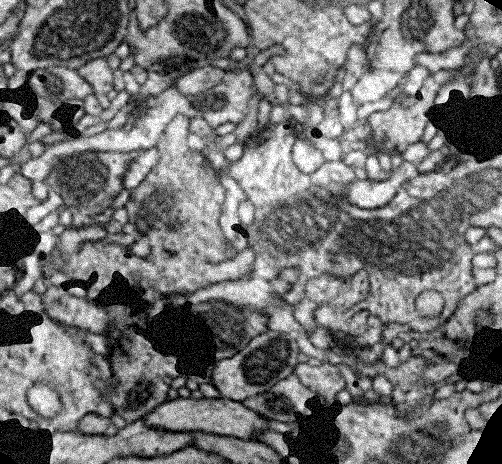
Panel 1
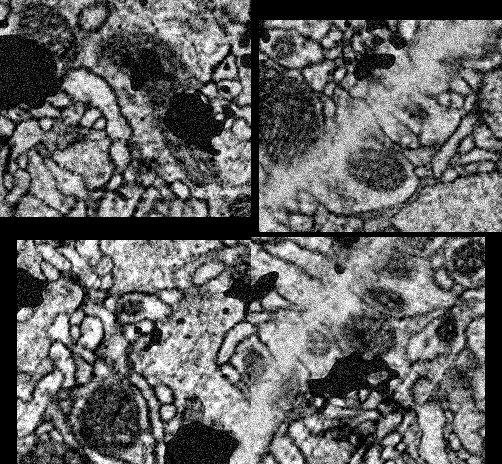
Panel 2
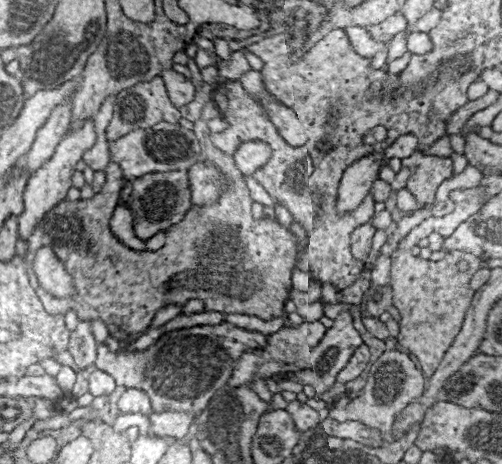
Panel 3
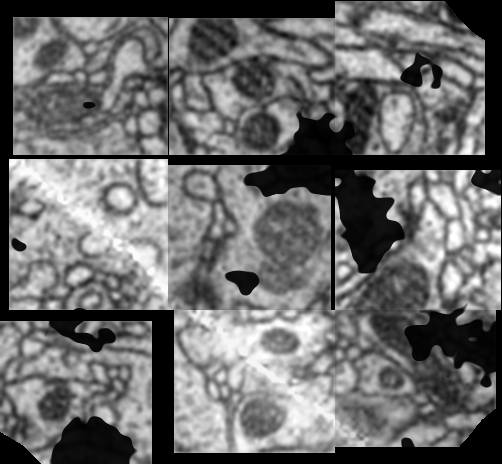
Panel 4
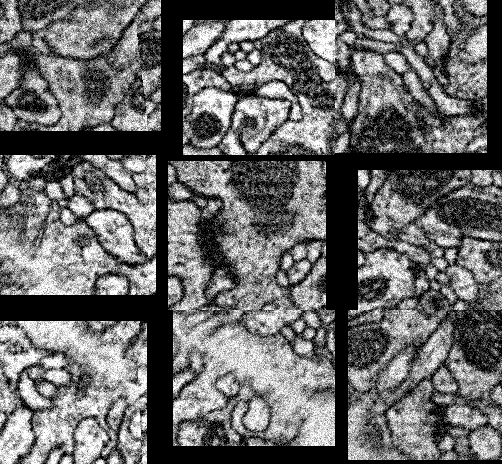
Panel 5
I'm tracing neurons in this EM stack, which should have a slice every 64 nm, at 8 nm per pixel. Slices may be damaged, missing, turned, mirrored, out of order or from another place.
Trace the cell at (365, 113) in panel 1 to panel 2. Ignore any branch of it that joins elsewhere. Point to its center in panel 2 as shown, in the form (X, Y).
(63, 179)

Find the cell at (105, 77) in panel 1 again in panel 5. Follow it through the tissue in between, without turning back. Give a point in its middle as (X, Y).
(466, 287)

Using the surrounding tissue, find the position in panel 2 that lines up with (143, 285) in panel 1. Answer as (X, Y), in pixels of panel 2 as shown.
(192, 369)

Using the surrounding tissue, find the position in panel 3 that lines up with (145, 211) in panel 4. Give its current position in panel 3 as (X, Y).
(318, 171)

